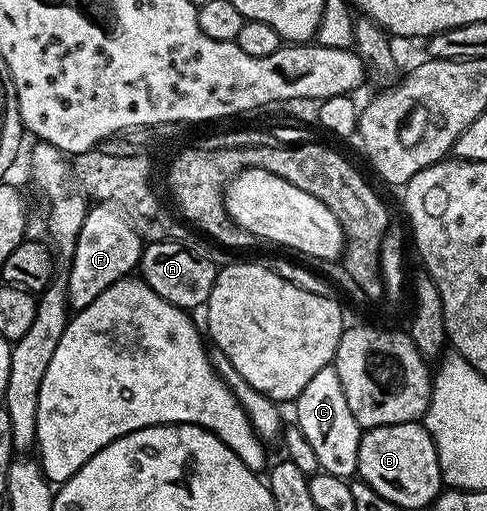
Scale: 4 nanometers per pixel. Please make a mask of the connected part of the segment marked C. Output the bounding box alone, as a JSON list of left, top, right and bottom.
[296,367,363,479]

